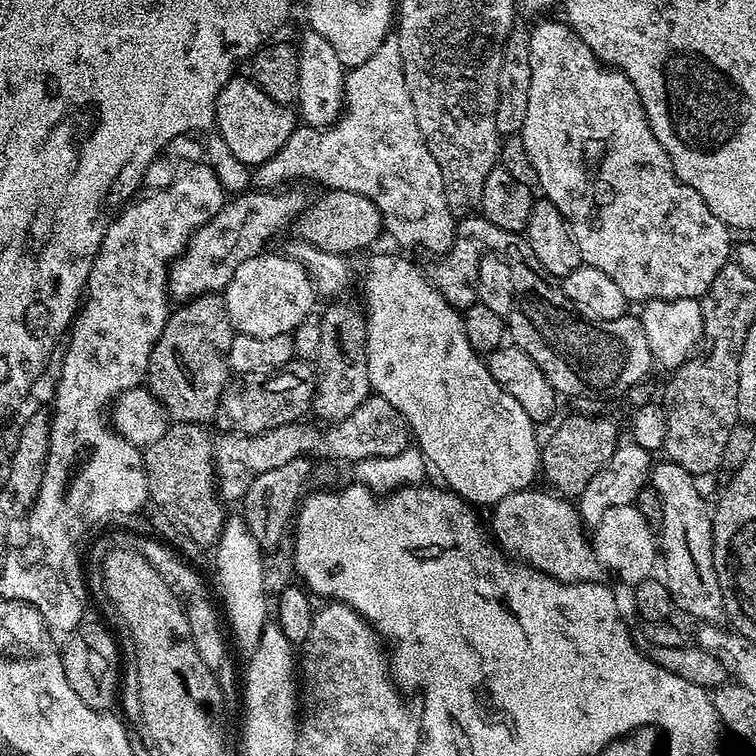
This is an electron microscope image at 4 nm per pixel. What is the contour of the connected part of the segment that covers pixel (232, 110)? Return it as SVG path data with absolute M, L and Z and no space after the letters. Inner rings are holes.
M237 74L226 82L226 86L216 95L215 131L220 131L224 139L223 147L238 162L255 166L266 162L290 138L290 134L298 127L298 116L289 105L279 104L266 95L258 87L255 80L247 75Z

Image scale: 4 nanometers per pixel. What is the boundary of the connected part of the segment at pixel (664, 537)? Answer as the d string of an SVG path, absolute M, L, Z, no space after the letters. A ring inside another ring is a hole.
M671 462L653 467L650 485L661 496L663 521L658 533L658 548L662 553L663 579L672 595L672 603L696 622L714 624L725 619L724 599L714 570L712 549L712 512L700 493L697 477L682 466Z

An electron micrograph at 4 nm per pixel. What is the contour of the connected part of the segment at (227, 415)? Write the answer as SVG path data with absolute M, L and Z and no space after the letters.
M294 358L289 364L271 372L251 372L245 376L237 375L229 379L222 390L218 410L214 421L221 433L238 432L242 436L258 434L274 426L295 424L312 406L312 397L316 395L316 369L300 358Z

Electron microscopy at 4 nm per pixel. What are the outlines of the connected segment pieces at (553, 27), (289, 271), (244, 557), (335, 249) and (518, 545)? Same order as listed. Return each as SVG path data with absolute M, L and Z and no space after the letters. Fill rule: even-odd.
M563 19L544 20L541 24L531 25L528 41L530 42L530 99L526 106L526 122L520 127L518 134L526 146L526 154L530 154L530 162L534 162L539 191L544 191L541 192L543 199L549 200L558 210L558 214L562 214L562 218L568 223L570 234L578 246L581 261L594 266L594 270L602 270L602 274L606 274L609 278L614 278L618 290L622 290L622 294L629 302L703 298L710 282L714 282L718 270L722 270L722 266L729 263L733 255L733 233L721 220L714 218L714 214L710 214L710 206L702 202L702 194L698 194L698 190L686 186L678 178L662 142L658 142L658 138L654 138L654 130L650 130L646 110L642 110L638 90L634 90L630 78L626 78L626 74L622 74L618 69L600 63L599 58L590 50L590 46L586 46L586 42L582 42L582 38L578 38L576 31Z
M271 250L242 262L222 295L233 329L262 338L295 333L295 328L311 314L318 301L316 286L303 264L288 254L275 256Z
M229 515L224 521L220 539L214 545L215 552L216 588L220 591L219 603L230 629L231 639L232 636L236 639L238 647L251 650L260 640L260 631L270 620L270 600L264 597L264 560L260 557L263 556L262 550L248 533L246 522L239 515Z
M325 191L316 201L309 203L304 211L296 217L294 229L301 241L313 244L318 250L326 250L330 254L348 256L352 252L360 252L368 248L379 236L382 236L384 219L380 217L378 206L370 202L370 198L362 198L362 194L353 192Z
M533 486L506 494L506 498L491 505L490 532L495 543L509 557L527 564L529 568L537 568L539 572L545 572L556 580L603 581L606 569L592 549L589 533L580 519L579 507L555 491L539 492L538 488Z

